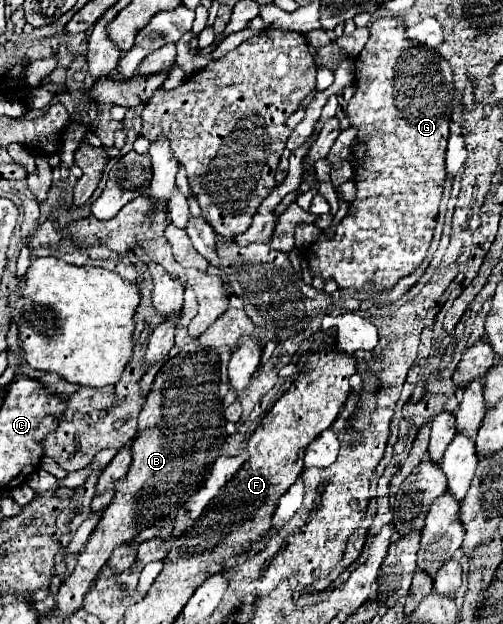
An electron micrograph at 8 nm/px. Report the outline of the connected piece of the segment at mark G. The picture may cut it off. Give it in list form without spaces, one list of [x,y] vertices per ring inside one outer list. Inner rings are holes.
[[[382,17],[376,19],[370,25],[370,39],[366,43],[366,47],[362,49],[362,53],[356,59],[356,93],[348,103],[346,115],[350,117],[352,125],[358,129],[358,141],[366,139],[366,147],[368,147],[368,155],[364,161],[358,163],[358,167],[354,169],[354,185],[358,189],[354,203],[350,205],[348,215],[340,221],[334,239],[328,239],[324,233],[318,237],[318,241],[314,245],[308,247],[308,265],[312,269],[312,273],[320,273],[326,279],[334,277],[338,287],[356,287],[356,289],[364,289],[366,285],[376,285],[380,289],[390,289],[400,277],[410,275],[414,269],[418,269],[418,265],[422,263],[430,241],[432,241],[432,233],[434,233],[434,223],[436,223],[436,215],[438,215],[438,205],[440,205],[440,197],[442,197],[442,189],[444,189],[444,181],[446,181],[446,165],[444,165],[444,153],[446,153],[446,139],[448,139],[448,123],[450,123],[450,115],[452,115],[452,93],[454,93],[454,85],[452,85],[452,69],[446,63],[444,57],[440,57],[436,51],[428,51],[424,45],[410,41],[406,37],[406,25],[400,17]]]

